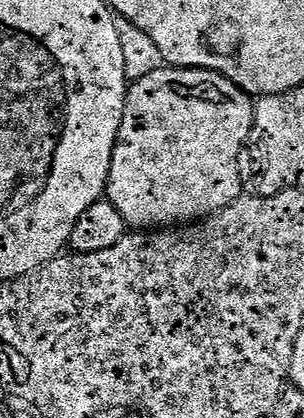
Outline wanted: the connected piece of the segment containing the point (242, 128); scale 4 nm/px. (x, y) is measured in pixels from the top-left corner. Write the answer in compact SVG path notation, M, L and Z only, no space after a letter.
M161 66L141 80L135 81L128 89L126 106L122 114L122 126L116 139L116 149L112 155L112 165L108 175L106 198L122 214L125 225L132 230L168 230L173 226L187 226L193 222L207 220L215 212L229 208L242 195L242 172L240 176L240 151L245 151L248 137L252 135L253 97L241 90L234 82L230 82L217 72L206 72L202 68L177 68Z

